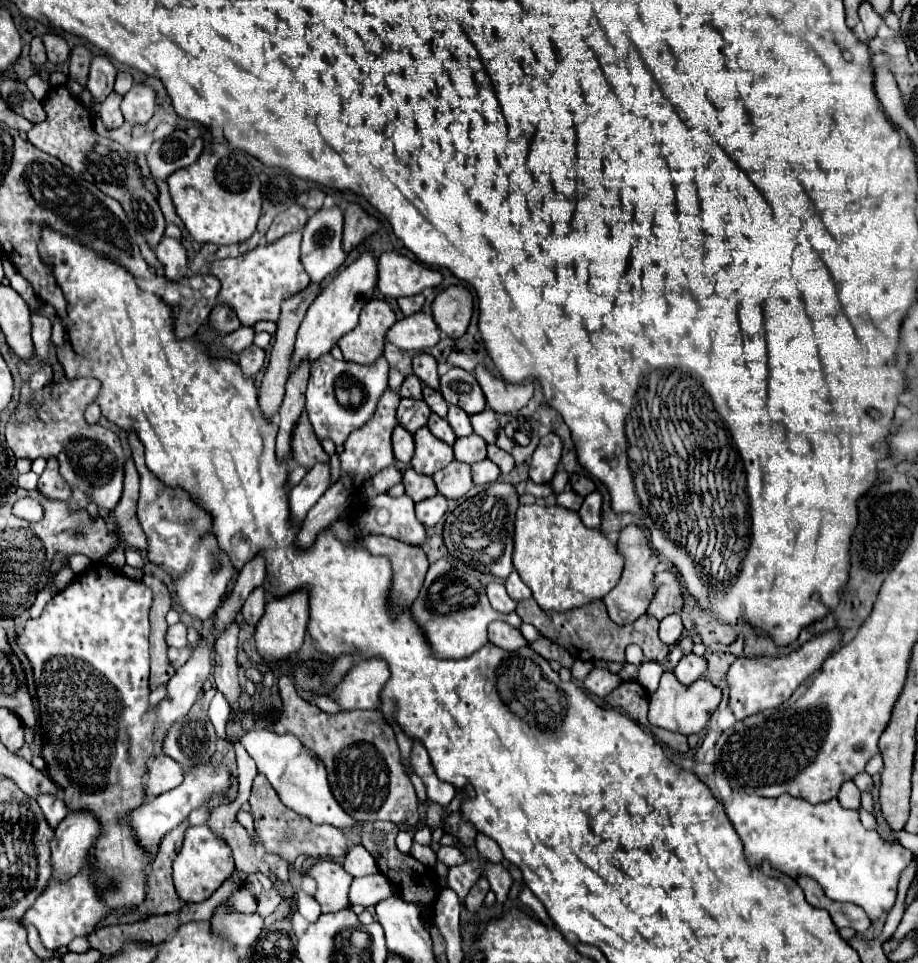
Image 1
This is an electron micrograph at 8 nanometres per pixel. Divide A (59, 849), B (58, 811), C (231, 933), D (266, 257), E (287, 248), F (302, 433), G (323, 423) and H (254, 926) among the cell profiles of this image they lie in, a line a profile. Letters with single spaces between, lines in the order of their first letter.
A
B
C H
D E
F
G

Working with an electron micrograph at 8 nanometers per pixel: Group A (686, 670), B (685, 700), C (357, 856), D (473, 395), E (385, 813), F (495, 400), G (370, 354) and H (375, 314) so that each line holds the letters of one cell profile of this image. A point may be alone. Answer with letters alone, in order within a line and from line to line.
A
B
C
D
E
F
G H

